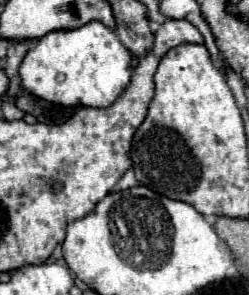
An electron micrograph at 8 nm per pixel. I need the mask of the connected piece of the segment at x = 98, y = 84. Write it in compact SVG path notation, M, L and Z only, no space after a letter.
M88 22L76 30L50 32L34 42L20 64L22 90L62 106L106 108L126 90L132 76L132 54L102 22Z

